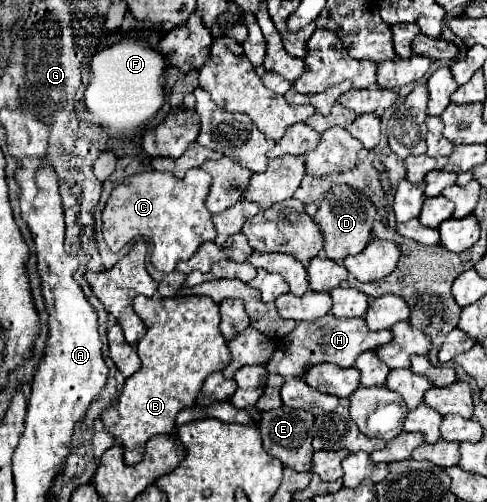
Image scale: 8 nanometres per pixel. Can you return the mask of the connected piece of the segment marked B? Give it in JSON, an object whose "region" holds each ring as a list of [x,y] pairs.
{"region":[[[137,295],[133,307],[147,327],[147,333],[137,343],[141,367],[127,377],[117,401],[101,411],[103,427],[121,443],[127,465],[141,461],[149,437],[171,433],[177,413],[195,403],[205,377],[223,371],[229,363],[227,341],[219,331],[219,305],[211,299],[197,295],[169,299]]]}

